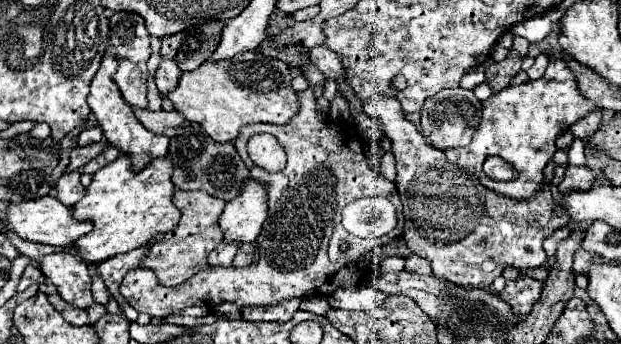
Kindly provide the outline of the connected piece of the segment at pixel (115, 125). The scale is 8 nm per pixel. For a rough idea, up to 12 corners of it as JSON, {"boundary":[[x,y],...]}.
{"boundary":[[104,55],[88,105],[110,145],[130,153],[136,169],[168,153],[170,139],[140,125],[122,99]]}

